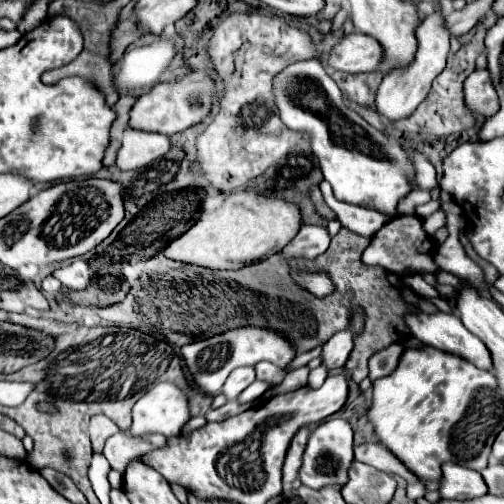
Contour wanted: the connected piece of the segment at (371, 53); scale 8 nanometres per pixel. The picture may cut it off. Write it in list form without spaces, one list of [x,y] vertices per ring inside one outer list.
[[[362,33],[344,35],[328,55],[328,65],[346,73],[376,71],[380,63],[382,47],[376,39]]]

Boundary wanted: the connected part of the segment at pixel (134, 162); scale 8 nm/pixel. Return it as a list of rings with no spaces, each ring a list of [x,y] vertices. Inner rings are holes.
[[[126,129],[122,137],[122,147],[116,153],[116,167],[120,171],[132,171],[146,167],[154,159],[166,155],[170,149],[170,139],[158,133],[144,133]]]

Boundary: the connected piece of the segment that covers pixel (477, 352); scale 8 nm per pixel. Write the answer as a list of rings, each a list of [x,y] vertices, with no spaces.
[[[442,311],[406,313],[406,325],[418,341],[424,341],[426,345],[460,355],[482,369],[488,369],[488,371],[492,369],[490,351],[476,335],[472,335],[464,327],[458,315],[442,313]]]

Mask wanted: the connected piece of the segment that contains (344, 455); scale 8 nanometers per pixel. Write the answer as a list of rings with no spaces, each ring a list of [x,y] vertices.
[[[326,419],[312,431],[306,451],[302,455],[302,467],[298,471],[298,479],[302,485],[310,489],[322,489],[328,485],[346,485],[348,469],[354,461],[352,453],[352,427],[344,419]]]

